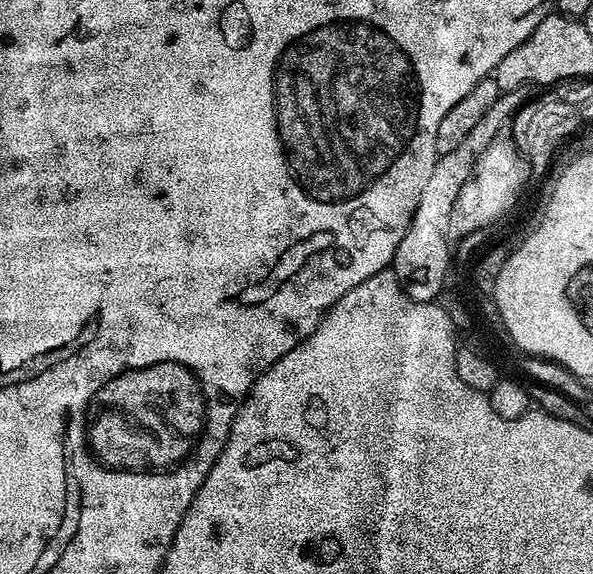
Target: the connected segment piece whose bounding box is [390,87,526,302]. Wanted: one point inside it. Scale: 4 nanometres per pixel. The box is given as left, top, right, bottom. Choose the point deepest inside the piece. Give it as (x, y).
(420, 264)

